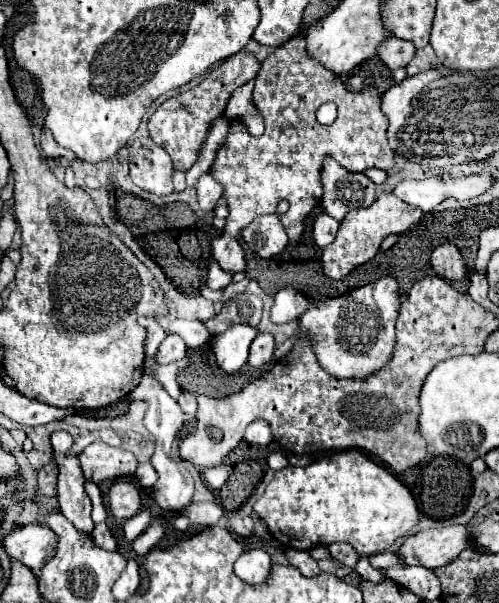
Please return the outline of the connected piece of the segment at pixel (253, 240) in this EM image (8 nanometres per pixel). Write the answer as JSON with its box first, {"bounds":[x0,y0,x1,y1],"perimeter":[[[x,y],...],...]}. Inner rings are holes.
{"bounds":[242,215,288,259],"perimeter":[[[276,215],[256,217],[254,223],[242,231],[242,237],[244,243],[264,259],[280,255],[288,245],[288,235]]]}

